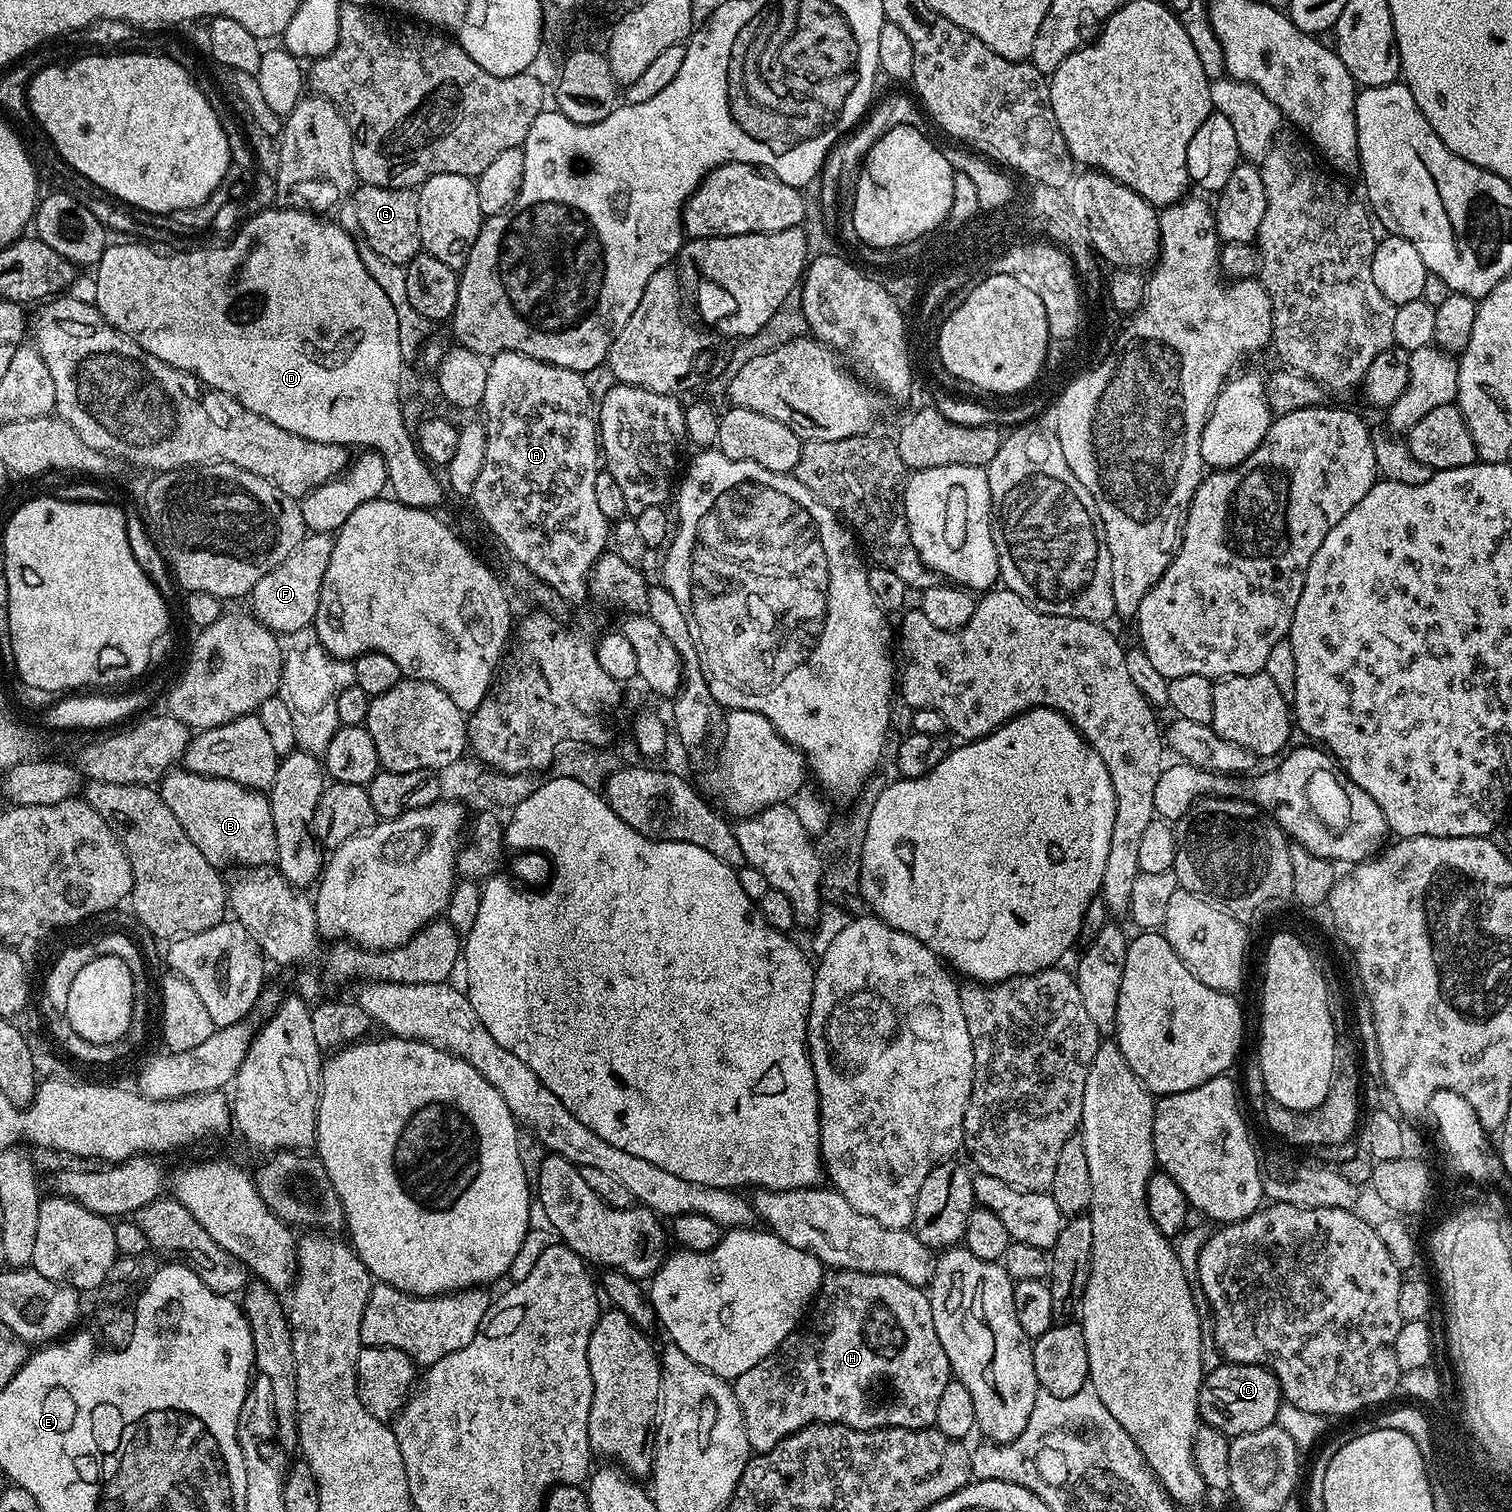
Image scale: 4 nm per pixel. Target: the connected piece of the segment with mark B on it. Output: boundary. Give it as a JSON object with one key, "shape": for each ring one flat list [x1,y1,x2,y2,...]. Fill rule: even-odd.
{"shape":[[183,766,173,767,159,781,158,791,162,802,170,806,174,818,182,825,182,830,202,850,206,862,210,862,217,870,224,870,227,864,244,864,248,868,263,868,275,865,276,839,274,838,274,818,272,806,263,791,247,788,233,780,223,780,217,776,199,776,196,772,190,772]]}

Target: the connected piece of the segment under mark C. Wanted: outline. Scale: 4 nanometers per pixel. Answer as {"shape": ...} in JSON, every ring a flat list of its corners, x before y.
{"shape":[[1221,1362,1216,1370,1207,1373,1198,1390,1200,1419,1225,1436,1254,1434,1277,1423,1282,1403,1280,1383,1263,1364,1229,1364]]}

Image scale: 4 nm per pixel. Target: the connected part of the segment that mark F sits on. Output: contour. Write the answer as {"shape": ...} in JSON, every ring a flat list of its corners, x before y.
{"shape":[[314,532,305,535,304,541,262,582,258,582,251,590,251,615,261,620,274,633,287,634,294,630,309,627,316,619,318,598,322,590,322,578,326,574,326,565,330,562,330,550,333,537,326,532]]}

